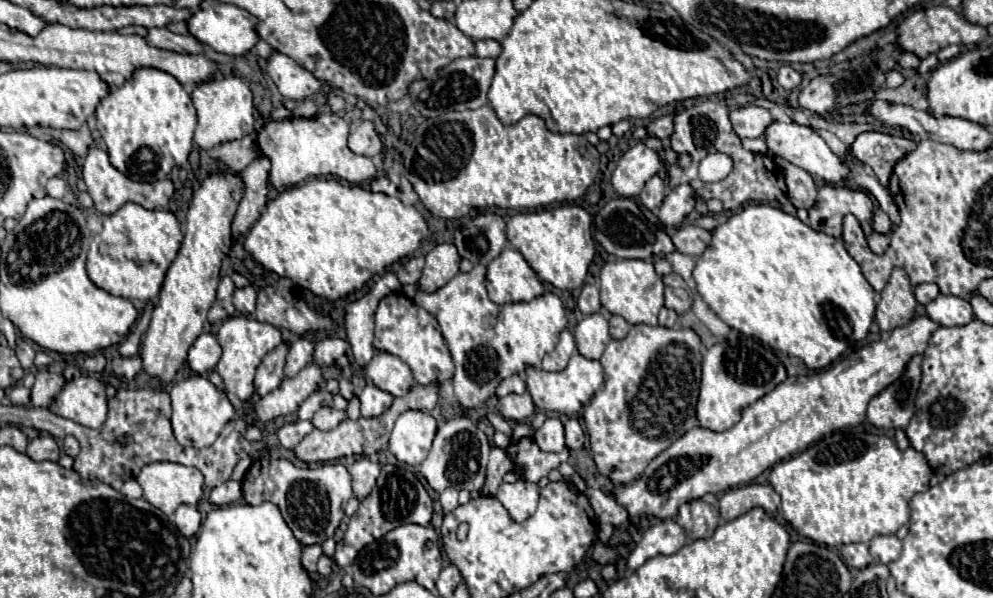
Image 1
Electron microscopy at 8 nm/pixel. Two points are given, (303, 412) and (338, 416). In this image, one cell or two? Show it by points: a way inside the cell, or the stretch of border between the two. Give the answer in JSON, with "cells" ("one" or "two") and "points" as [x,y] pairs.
{"cells":"two","points":[[311,421],[312,416],[318,410],[320,410],[320,408],[323,408],[324,406],[346,411]]}

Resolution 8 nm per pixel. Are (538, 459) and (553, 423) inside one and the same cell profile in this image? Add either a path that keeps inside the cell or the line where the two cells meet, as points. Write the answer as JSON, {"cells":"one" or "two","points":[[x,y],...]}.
{"cells":"two","points":[[533,437],[534,442],[536,442],[536,444],[542,450],[544,450],[544,452],[560,453],[566,447]]}

